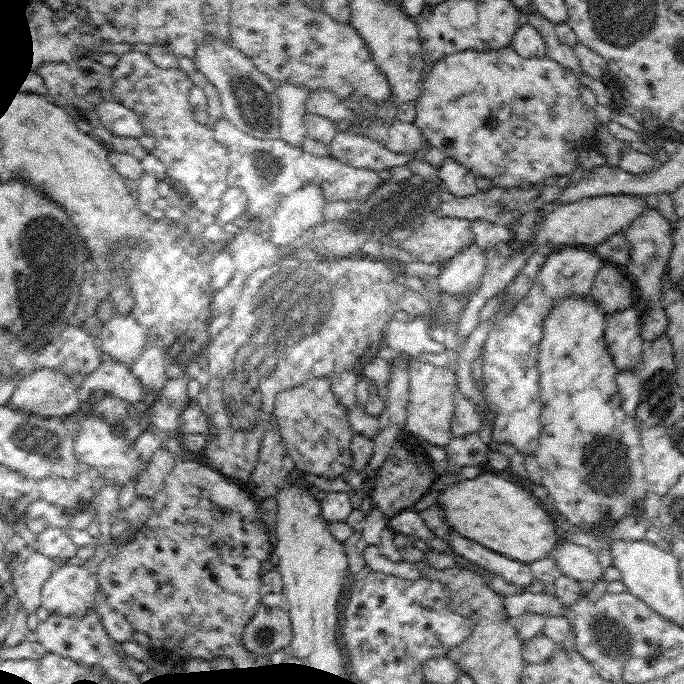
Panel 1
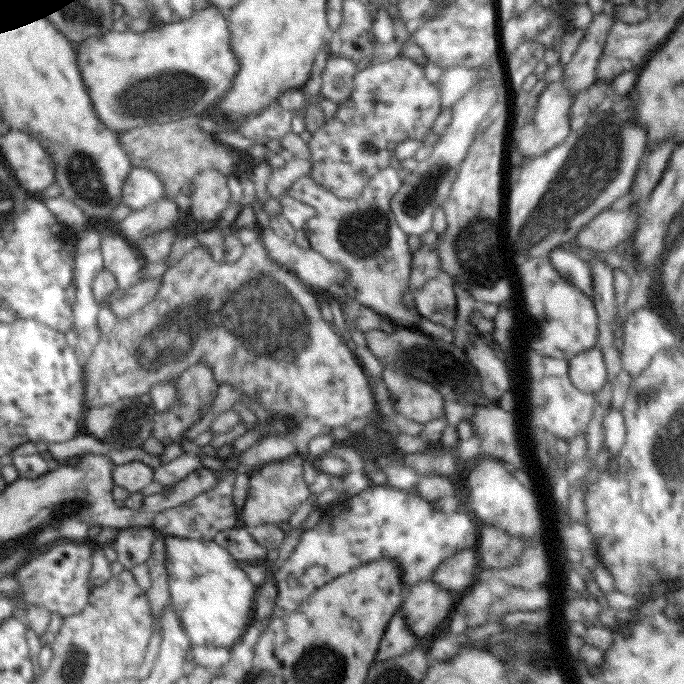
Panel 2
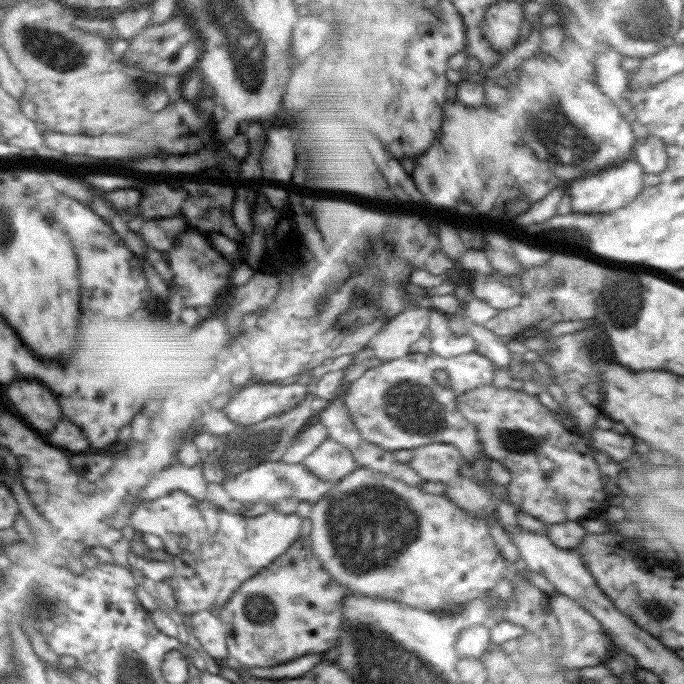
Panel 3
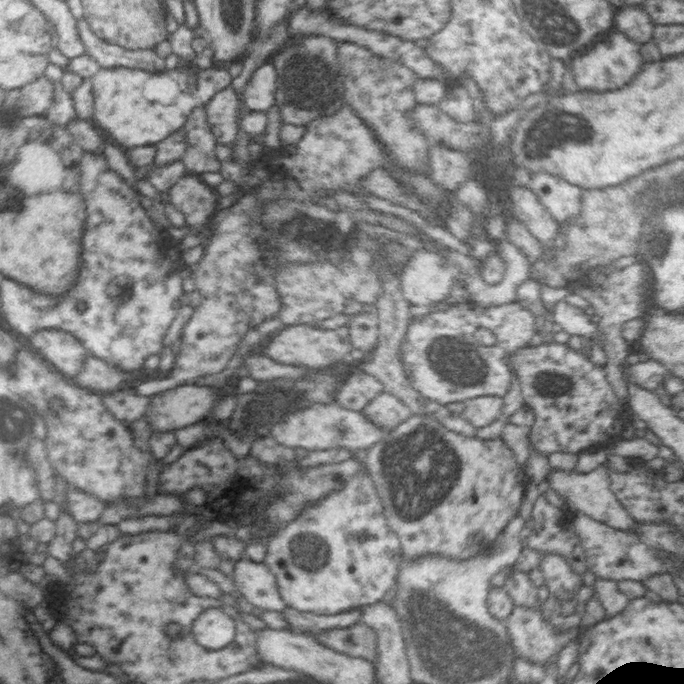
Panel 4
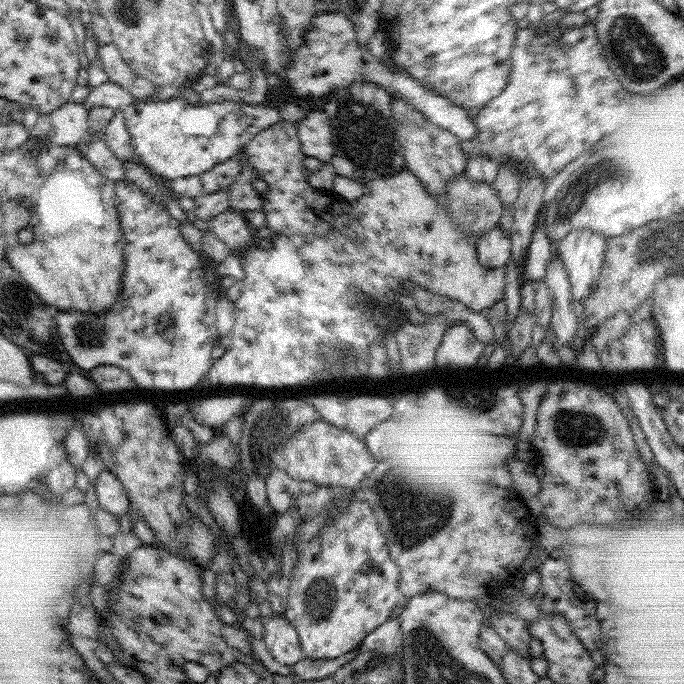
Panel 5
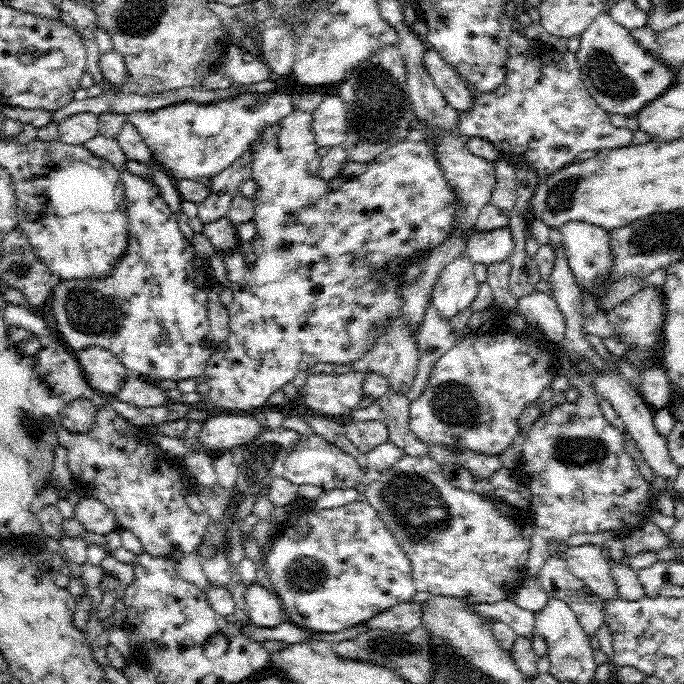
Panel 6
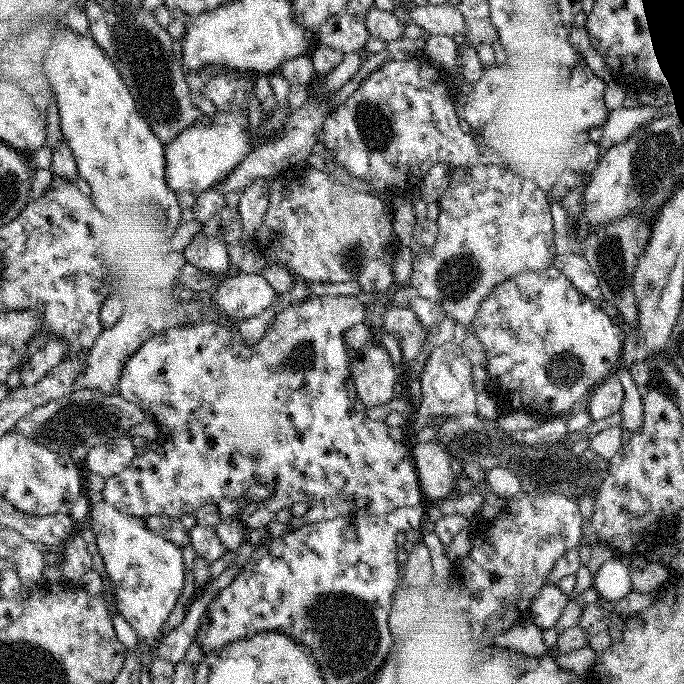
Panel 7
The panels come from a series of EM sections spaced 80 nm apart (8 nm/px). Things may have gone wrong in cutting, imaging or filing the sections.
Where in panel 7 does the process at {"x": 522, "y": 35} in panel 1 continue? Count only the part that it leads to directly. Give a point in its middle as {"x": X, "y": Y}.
{"x": 607, "y": 399}

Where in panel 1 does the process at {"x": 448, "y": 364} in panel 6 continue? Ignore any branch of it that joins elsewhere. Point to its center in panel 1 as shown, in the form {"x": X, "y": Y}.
{"x": 266, "y": 169}

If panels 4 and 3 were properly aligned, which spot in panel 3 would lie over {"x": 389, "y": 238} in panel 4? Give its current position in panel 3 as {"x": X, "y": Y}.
{"x": 376, "y": 292}

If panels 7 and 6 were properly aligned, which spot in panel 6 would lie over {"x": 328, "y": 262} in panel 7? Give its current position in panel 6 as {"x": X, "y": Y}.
{"x": 455, "y": 371}

